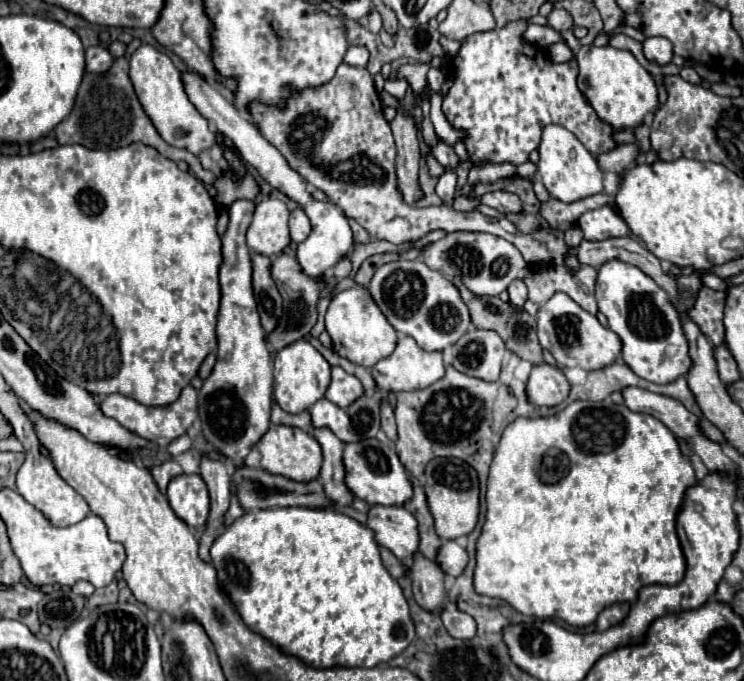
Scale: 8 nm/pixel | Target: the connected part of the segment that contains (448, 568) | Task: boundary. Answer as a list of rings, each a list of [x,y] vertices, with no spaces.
[[[447,540],[437,550],[437,564],[449,576],[459,576],[467,564],[467,552],[455,540]]]

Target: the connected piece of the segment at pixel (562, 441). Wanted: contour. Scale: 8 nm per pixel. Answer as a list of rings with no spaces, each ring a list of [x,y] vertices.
[[[571,402],[563,412],[549,418],[517,418],[511,422],[497,446],[487,480],[487,516],[477,538],[477,564],[475,564],[475,592],[509,602],[517,612],[537,618],[561,618],[569,626],[589,626],[597,614],[617,602],[635,602],[643,586],[649,584],[677,584],[685,576],[685,558],[679,538],[675,534],[675,516],[683,502],[685,490],[697,482],[693,466],[683,458],[673,432],[657,418],[629,410],[625,404],[601,402]]]

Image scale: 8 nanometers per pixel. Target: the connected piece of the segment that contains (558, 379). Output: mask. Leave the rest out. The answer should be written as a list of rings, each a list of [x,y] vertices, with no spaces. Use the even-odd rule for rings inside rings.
[[[549,364],[533,366],[525,394],[529,394],[529,402],[535,406],[557,406],[569,394],[569,382],[559,368]]]

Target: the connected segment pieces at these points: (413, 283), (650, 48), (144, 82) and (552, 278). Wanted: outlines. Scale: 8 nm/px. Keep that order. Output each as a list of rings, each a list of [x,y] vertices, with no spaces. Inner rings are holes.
[[[395,260],[383,264],[375,272],[369,284],[369,292],[391,326],[399,334],[413,336],[415,342],[427,352],[453,346],[453,342],[457,342],[457,338],[469,330],[469,310],[465,302],[461,302],[461,294],[455,284],[441,272],[431,270],[421,260]]]
[[[661,36],[645,38],[643,50],[645,50],[647,60],[651,60],[651,62],[655,62],[659,66],[669,64],[671,58],[673,58],[673,46],[671,46],[671,42],[667,38],[661,38]]]
[[[151,44],[139,46],[133,56],[131,56],[131,70],[129,70],[131,82],[135,86],[137,98],[155,124],[157,132],[161,138],[175,148],[185,148],[191,154],[201,154],[203,150],[211,148],[215,144],[215,134],[209,130],[207,118],[199,114],[199,110],[189,102],[183,82],[181,82],[181,72],[173,66],[171,58],[159,50],[155,50]]]
[[[581,264],[577,270],[571,270],[569,266],[549,266],[547,270],[529,272],[525,276],[525,284],[529,288],[529,300],[537,304],[543,304],[555,292],[565,292],[583,310],[589,310],[589,314],[597,314],[595,278],[597,270],[587,264]]]

